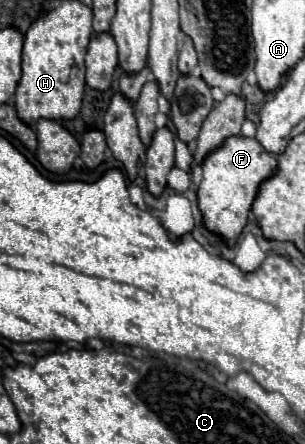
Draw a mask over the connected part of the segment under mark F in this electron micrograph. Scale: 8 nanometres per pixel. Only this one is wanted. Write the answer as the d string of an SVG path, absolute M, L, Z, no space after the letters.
M230 136L202 162L202 182L198 186L198 206L208 230L220 234L228 246L234 246L246 226L250 206L256 198L260 182L276 170L276 154L262 150L256 138Z

